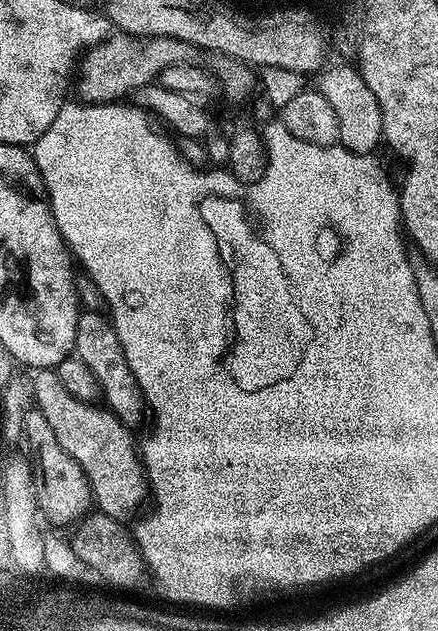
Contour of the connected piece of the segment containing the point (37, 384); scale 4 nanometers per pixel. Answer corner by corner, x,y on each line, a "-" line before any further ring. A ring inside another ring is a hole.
36,369
33,376
35,378
31,377
29,382
34,406
45,415
45,419
49,419
57,443
61,443
81,467
97,509
122,523
127,521
130,513
138,514
139,504
148,500
149,490
137,441
131,438
132,430
122,425
102,404
69,395
54,369

